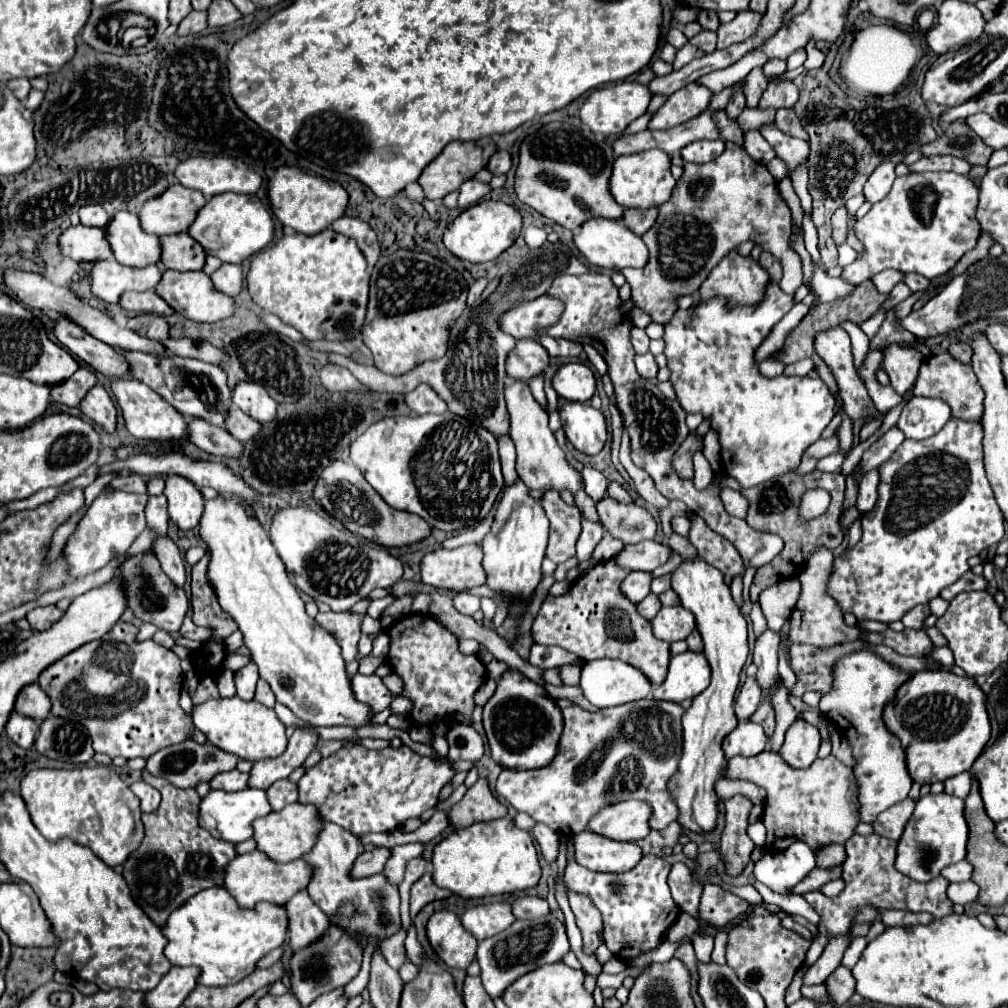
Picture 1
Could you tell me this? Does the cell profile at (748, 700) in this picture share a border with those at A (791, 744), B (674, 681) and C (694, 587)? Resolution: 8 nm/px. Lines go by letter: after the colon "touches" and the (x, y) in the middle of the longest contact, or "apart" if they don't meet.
A: apart
B: apart
C: touches (733, 708)

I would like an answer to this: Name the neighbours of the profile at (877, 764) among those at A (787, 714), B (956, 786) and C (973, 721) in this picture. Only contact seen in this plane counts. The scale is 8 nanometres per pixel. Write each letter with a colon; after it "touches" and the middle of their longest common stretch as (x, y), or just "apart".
A: apart
B: apart
C: touches (895, 735)

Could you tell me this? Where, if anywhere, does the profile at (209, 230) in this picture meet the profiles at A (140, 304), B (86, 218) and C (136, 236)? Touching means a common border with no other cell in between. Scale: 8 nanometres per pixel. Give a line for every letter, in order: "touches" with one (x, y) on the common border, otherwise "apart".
A: apart
B: apart
C: apart

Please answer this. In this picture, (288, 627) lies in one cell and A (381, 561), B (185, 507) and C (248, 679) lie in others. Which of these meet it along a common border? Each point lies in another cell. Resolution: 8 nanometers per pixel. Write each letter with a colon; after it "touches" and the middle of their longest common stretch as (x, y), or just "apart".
A: touches (284, 564)
B: touches (203, 512)
C: touches (256, 667)

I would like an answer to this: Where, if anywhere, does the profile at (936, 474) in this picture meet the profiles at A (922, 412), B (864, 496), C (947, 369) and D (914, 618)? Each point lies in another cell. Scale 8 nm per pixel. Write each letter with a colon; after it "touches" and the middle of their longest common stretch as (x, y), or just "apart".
A: touches (931, 435)
B: touches (877, 493)
C: touches (966, 420)
D: touches (912, 607)

